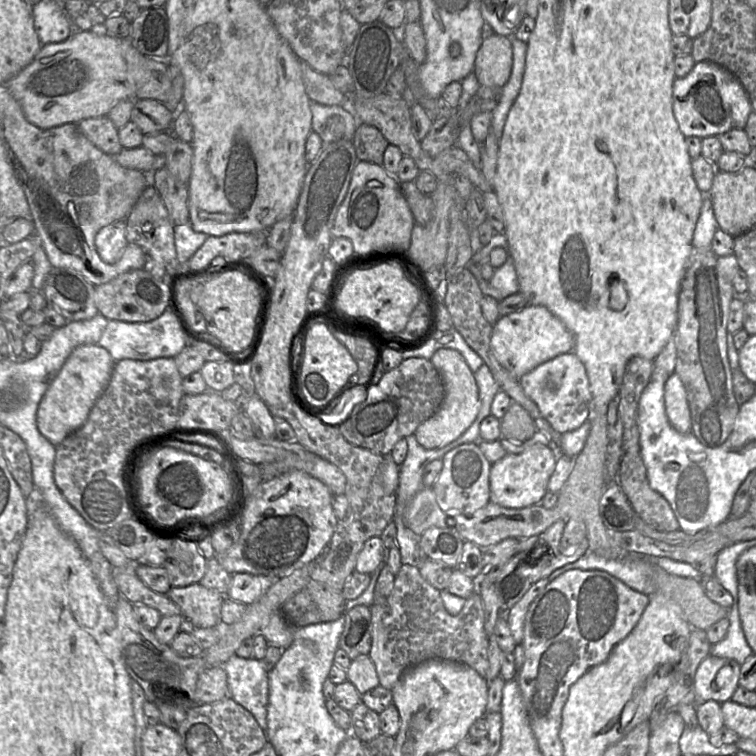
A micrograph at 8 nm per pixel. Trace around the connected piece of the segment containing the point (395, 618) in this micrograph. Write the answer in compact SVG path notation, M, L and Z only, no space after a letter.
M404 564L395 576L393 590L386 605L373 604L370 607L372 617L372 646L369 657L375 665L379 686L393 689L403 673L429 659L441 659L467 665L486 678L489 669L488 636L485 632L485 611L480 595L475 592L457 615L451 615L444 607L440 591L432 587L421 576L416 565Z

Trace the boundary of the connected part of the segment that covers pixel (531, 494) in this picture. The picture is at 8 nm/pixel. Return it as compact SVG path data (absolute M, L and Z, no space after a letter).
M534 444L518 454L508 454L491 464L489 484L490 501L506 508L523 508L540 504L547 492L558 451L553 445Z

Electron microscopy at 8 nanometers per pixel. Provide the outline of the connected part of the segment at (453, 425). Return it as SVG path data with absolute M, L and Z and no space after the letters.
M438 349L431 362L442 378L445 397L436 413L421 423L414 432L418 443L427 450L442 448L460 437L475 421L481 407L474 374L457 350Z

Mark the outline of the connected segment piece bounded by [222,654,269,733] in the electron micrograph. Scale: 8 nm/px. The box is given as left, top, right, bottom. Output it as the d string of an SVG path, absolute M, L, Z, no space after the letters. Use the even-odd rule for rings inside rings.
M234 654L222 666L227 674L229 696L251 713L266 733L269 677L263 661Z

